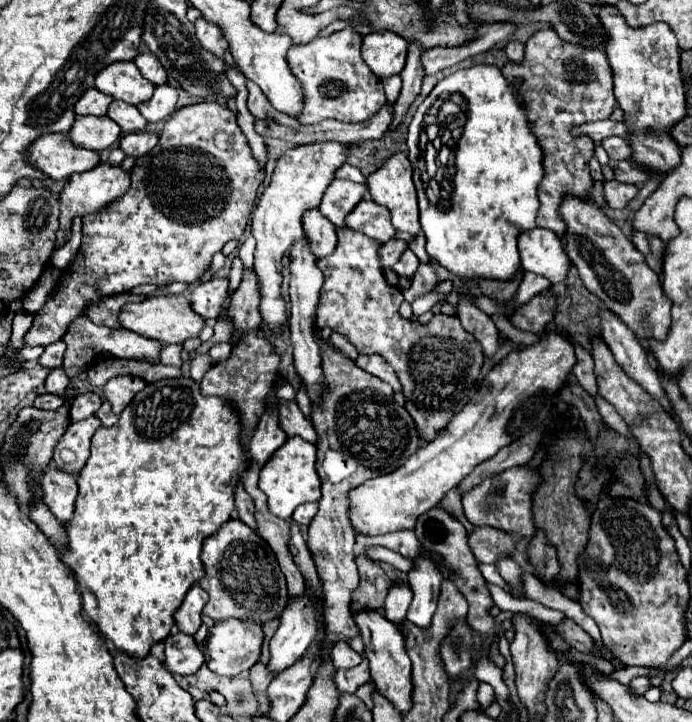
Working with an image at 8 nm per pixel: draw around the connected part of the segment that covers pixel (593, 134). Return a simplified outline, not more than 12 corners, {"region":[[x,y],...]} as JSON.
{"region":[[614,120],[582,124],[572,134],[594,142],[610,136],[626,138],[628,126]]}

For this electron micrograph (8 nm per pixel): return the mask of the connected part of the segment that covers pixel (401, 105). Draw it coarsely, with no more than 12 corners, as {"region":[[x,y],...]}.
{"region":[[410,42],[406,66],[400,72],[402,90],[394,102],[394,132],[410,104],[420,94],[424,76],[424,46]]}

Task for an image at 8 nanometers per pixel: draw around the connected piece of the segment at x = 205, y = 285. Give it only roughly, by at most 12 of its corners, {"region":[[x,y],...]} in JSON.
{"region":[[228,278],[196,286],[192,308],[202,318],[218,318],[228,298]]}

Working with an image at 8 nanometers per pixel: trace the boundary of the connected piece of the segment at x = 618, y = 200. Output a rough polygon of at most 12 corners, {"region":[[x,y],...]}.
{"region":[[604,182],[610,208],[624,208],[636,194],[634,184]]}

